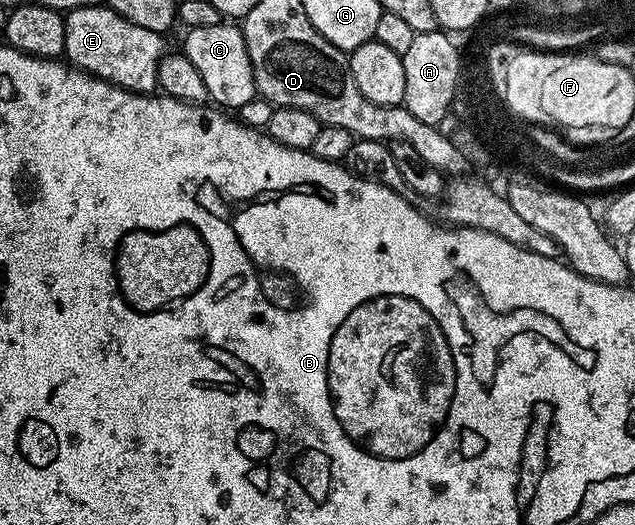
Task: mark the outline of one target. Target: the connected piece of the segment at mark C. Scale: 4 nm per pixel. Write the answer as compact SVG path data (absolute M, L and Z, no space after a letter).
M230 21L208 25L205 29L189 29L185 32L181 50L192 61L193 67L200 72L204 86L208 88L210 99L219 108L237 109L256 98L258 90L254 84L254 74L250 58L246 52L246 42L241 26Z

